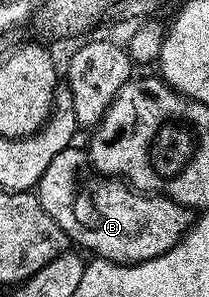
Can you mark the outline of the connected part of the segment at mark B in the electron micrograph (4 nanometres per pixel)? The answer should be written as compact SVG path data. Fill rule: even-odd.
M70 146L55 158L51 158L51 166L43 170L43 178L37 183L35 193L43 210L54 219L68 236L68 239L78 249L93 252L94 257L102 260L110 260L113 264L138 264L147 262L151 258L159 258L159 254L167 254L167 250L174 248L191 227L190 209L176 204L174 200L168 200L165 196L146 194L130 188L123 180L112 176L89 174L89 177L81 176L81 171L87 168L87 156L77 146Z

